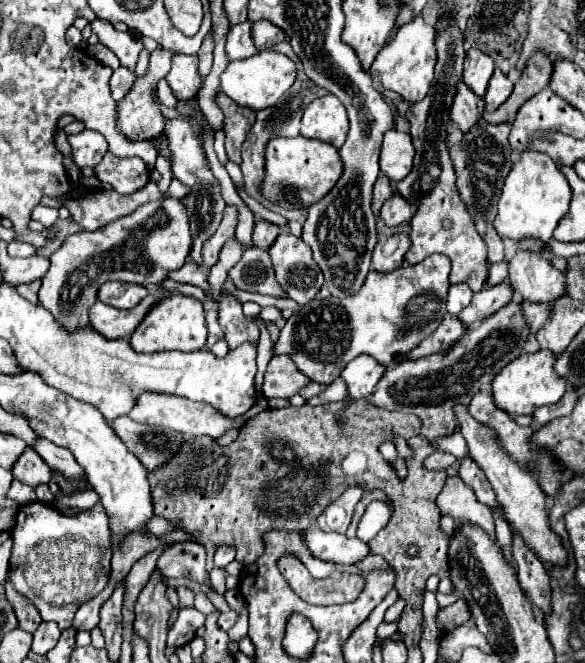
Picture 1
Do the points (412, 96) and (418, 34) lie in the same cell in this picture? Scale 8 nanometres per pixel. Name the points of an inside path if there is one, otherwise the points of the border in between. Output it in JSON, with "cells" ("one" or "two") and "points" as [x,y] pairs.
{"cells":"one","points":[[421,70]]}

